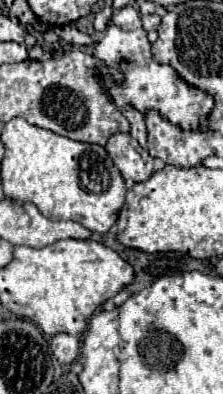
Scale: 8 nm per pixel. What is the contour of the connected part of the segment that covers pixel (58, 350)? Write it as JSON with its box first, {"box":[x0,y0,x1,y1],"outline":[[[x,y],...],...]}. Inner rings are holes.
{"box":[50,334,80,364],"outline":[[[56,334],[50,340],[50,348],[60,364],[74,362],[78,356],[78,346],[80,346],[78,336],[70,336],[70,334]]]}

